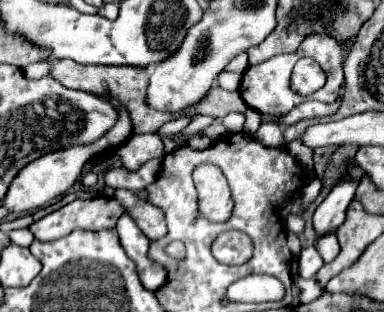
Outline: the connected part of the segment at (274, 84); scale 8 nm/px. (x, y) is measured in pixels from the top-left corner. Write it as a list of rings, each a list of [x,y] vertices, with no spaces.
[[[276,54],[262,64],[250,66],[244,72],[244,78],[242,78],[242,84],[240,84],[240,96],[244,98],[244,102],[261,114],[276,116],[286,115],[294,106],[302,104],[304,96],[294,94],[290,90],[290,72],[292,72],[298,58],[300,58],[298,54]]]

